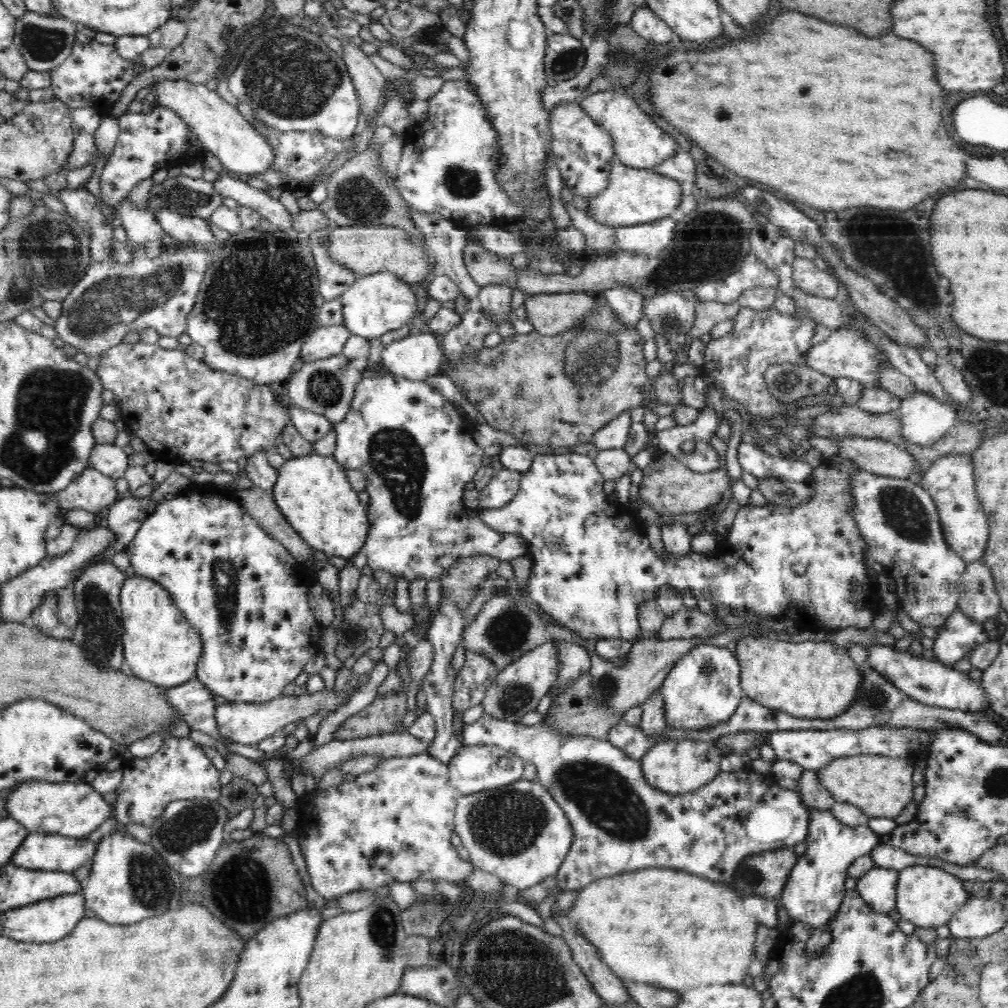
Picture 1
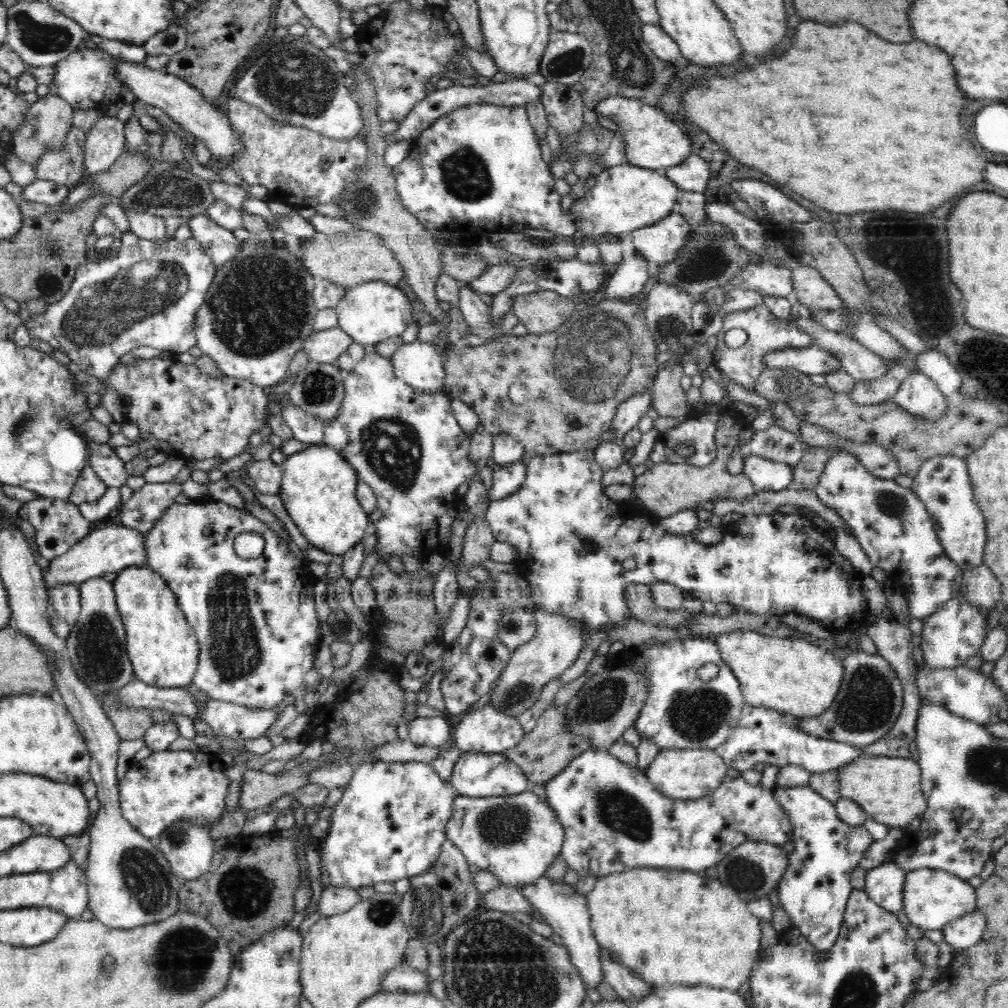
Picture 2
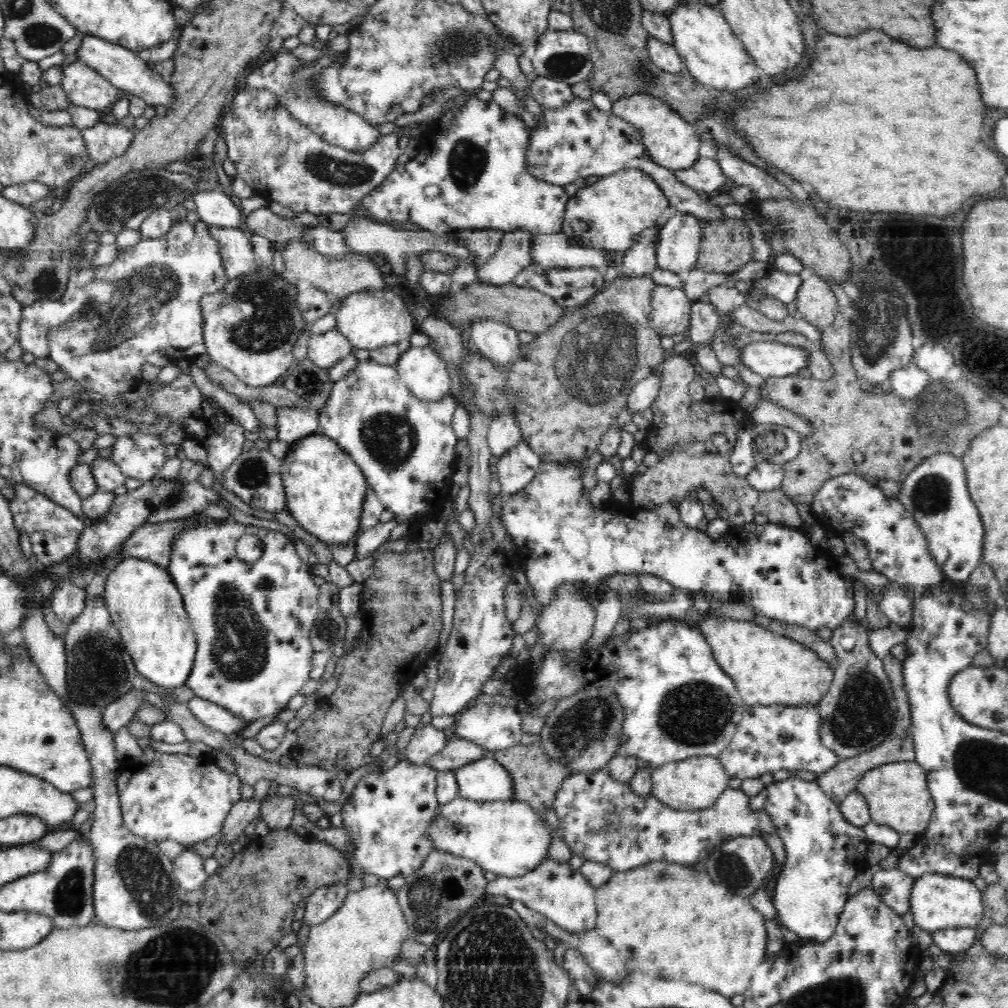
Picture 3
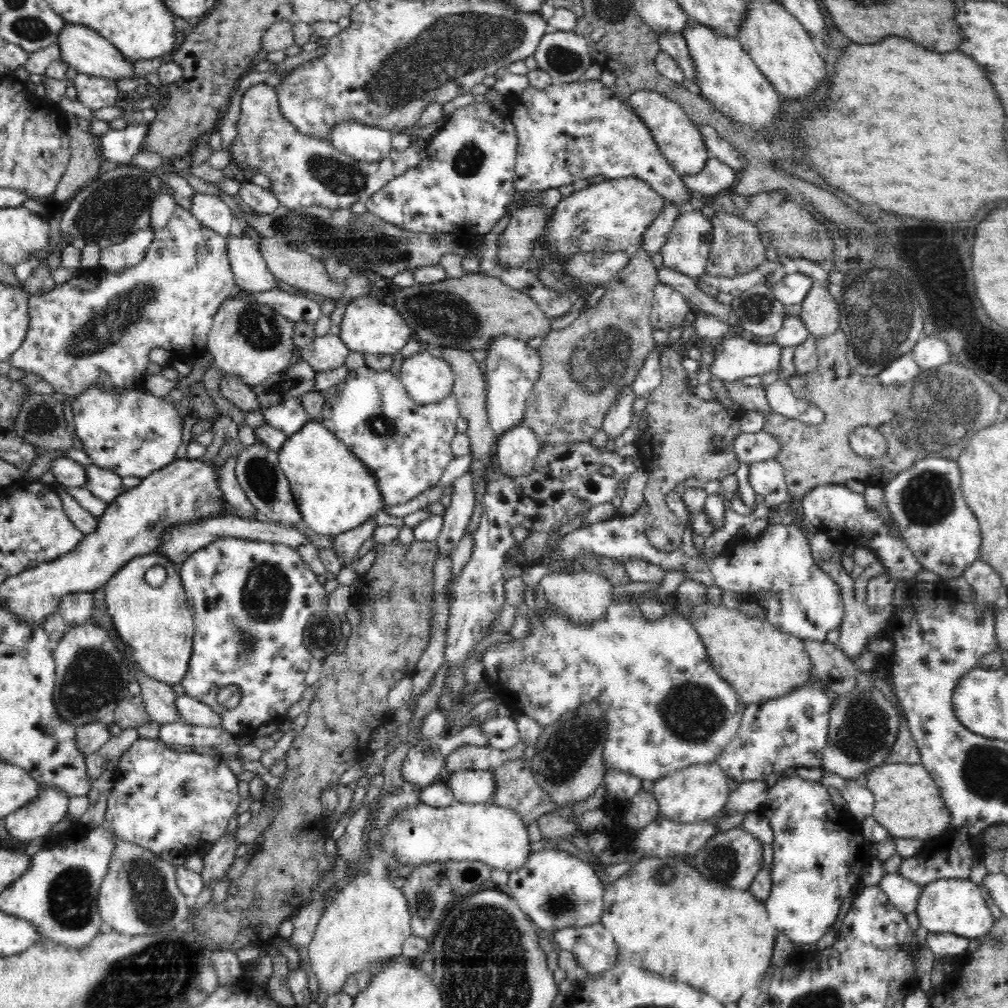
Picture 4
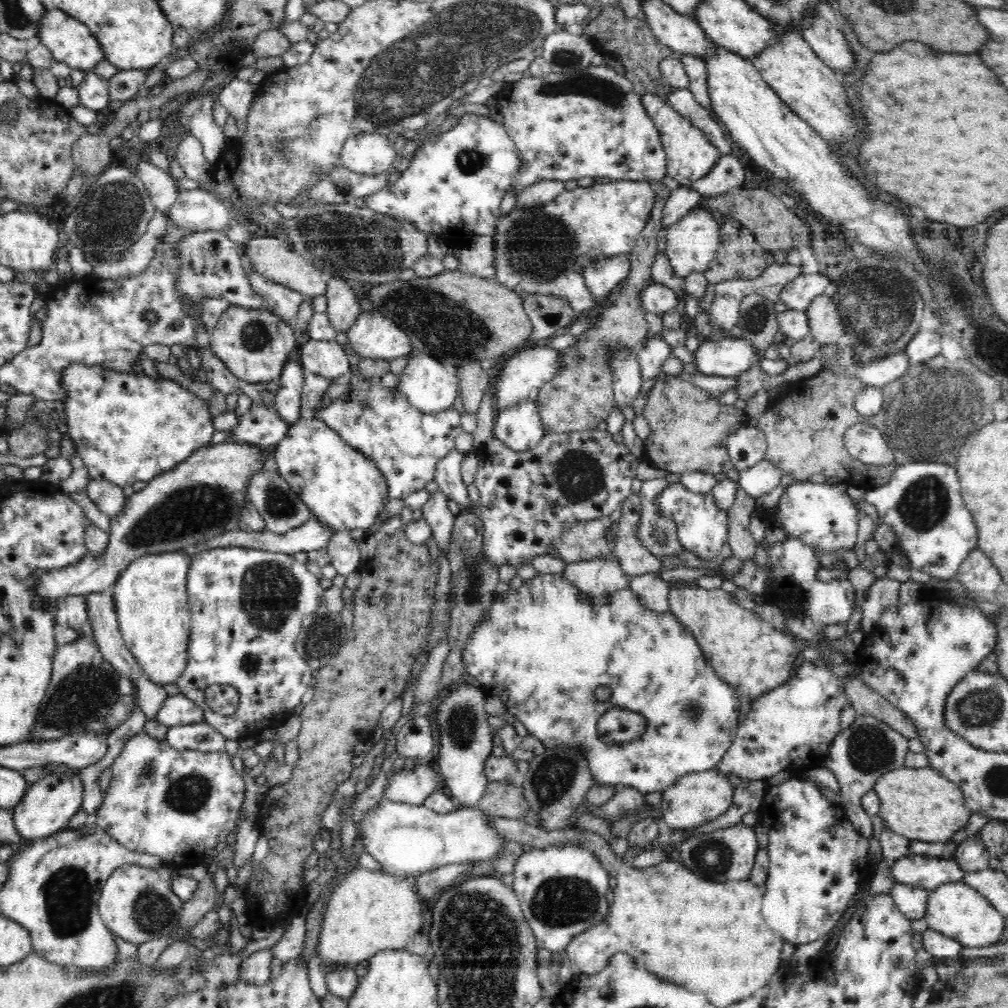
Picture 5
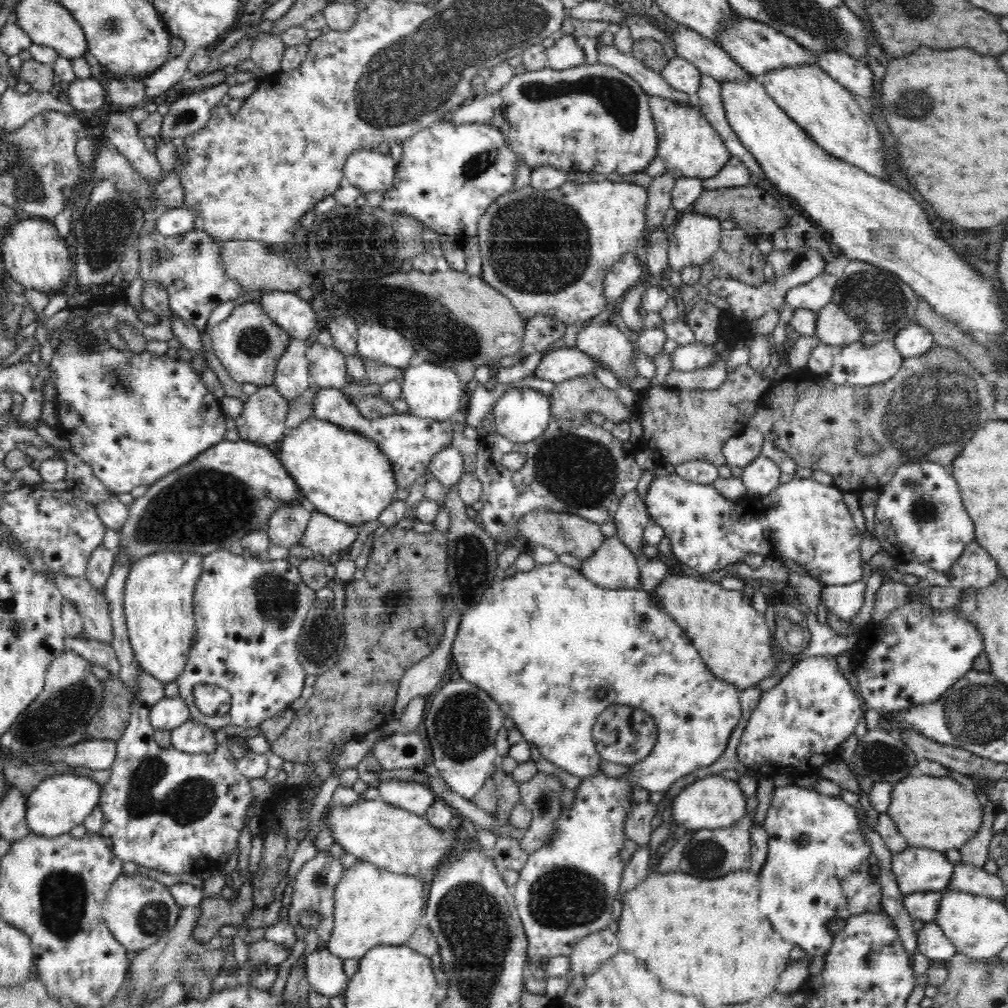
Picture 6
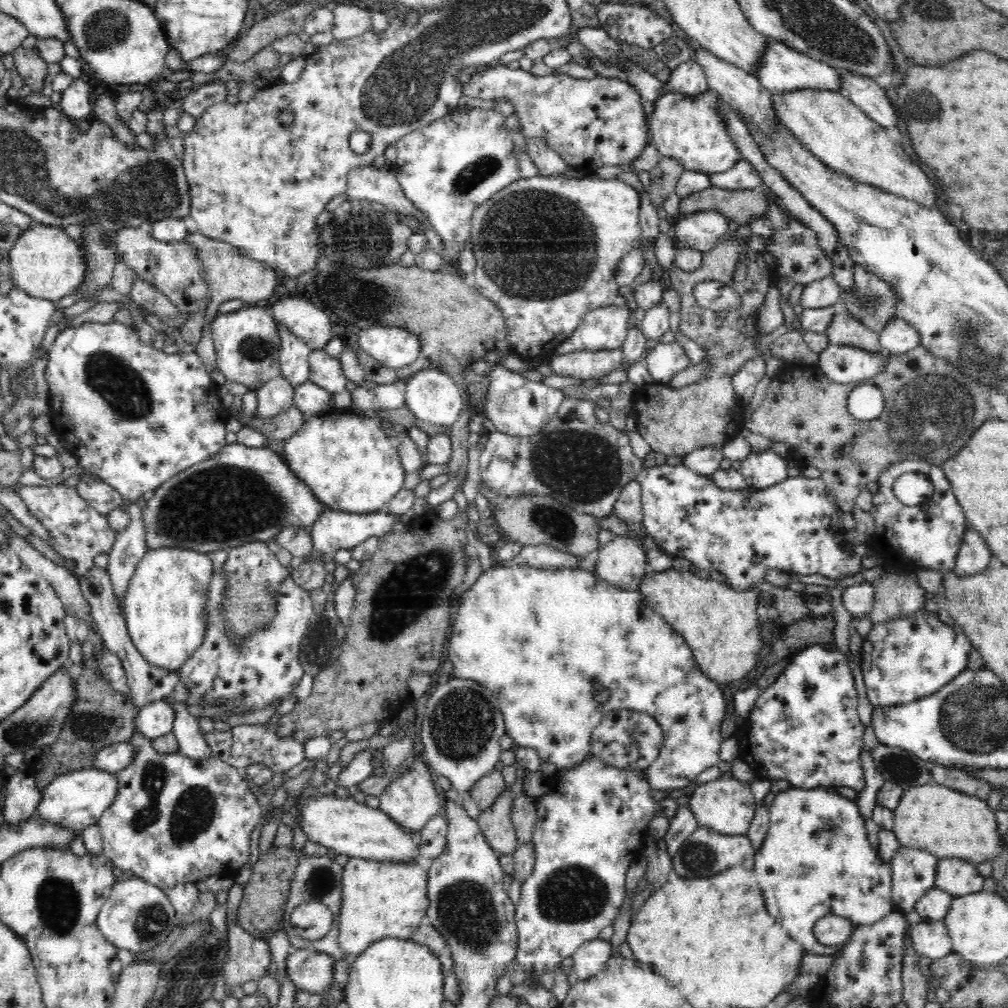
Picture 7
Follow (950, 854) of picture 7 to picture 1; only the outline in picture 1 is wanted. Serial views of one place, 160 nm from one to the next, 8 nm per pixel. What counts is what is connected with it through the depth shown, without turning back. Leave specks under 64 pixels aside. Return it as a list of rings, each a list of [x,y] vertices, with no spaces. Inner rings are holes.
[[[864,754],[838,758],[828,764],[828,767],[816,771],[816,775],[837,802],[858,806],[870,818],[895,819],[912,802],[914,769],[913,761],[907,758]]]

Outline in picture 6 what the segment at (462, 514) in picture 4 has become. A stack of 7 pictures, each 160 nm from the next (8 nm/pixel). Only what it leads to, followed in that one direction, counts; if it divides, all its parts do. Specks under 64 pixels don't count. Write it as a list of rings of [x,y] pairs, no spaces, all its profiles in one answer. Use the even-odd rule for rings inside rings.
[[[448,446],[432,455],[428,470],[447,490],[461,479],[463,462],[460,452],[455,447]]]

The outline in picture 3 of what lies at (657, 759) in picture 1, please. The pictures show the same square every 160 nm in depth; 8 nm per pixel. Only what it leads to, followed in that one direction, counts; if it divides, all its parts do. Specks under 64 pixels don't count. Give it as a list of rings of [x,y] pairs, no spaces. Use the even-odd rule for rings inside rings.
[[[717,756],[688,758],[664,764],[651,772],[651,796],[674,810],[704,810],[714,806],[714,802],[729,787],[730,778]]]

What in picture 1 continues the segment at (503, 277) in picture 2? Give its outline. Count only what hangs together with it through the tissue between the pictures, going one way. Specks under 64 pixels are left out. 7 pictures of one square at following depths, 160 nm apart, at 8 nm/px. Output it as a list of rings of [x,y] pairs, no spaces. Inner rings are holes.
[[[490,284],[490,286],[482,286],[480,288],[476,309],[486,311],[490,315],[490,319],[496,323],[496,328],[501,322],[504,322],[510,314],[512,308],[512,292],[508,284]]]

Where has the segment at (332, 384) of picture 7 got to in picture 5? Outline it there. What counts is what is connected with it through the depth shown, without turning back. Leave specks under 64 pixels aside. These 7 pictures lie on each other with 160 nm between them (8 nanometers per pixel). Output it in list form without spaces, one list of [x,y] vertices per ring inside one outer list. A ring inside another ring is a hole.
[[[236,304],[226,308],[216,326],[210,330],[209,346],[232,374],[243,382],[266,382],[278,379],[290,354],[298,349],[293,327],[262,307],[247,309]],[[310,339],[300,345],[302,370],[332,380],[350,372],[350,362],[342,345],[335,340]]]

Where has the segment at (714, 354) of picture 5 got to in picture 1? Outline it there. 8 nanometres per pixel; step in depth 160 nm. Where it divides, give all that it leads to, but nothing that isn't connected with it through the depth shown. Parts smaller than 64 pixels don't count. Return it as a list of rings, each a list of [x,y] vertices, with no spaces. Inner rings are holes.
[[[861,328],[854,330],[834,330],[830,336],[820,344],[815,344],[804,354],[805,365],[812,370],[821,372],[833,378],[848,377],[859,380],[863,386],[876,387],[877,374],[882,365],[890,365],[885,354],[877,347],[868,342],[861,332]]]

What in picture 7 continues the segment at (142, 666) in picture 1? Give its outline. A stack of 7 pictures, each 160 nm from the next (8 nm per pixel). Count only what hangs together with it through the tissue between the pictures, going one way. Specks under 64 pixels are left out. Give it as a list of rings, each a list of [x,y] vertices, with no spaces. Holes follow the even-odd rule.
[[[168,547],[149,549],[144,558],[138,562],[124,595],[123,616],[134,647],[149,664],[171,672],[178,671],[196,653],[196,650],[203,646],[207,634],[206,600],[212,582],[212,563],[211,554]]]

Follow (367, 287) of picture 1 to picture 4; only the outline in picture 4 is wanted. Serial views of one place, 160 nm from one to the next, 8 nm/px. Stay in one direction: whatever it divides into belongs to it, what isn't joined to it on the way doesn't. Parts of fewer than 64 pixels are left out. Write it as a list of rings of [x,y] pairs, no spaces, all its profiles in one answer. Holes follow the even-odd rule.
[[[367,295],[348,303],[339,327],[339,337],[352,352],[392,355],[412,338],[412,329],[395,308]]]

